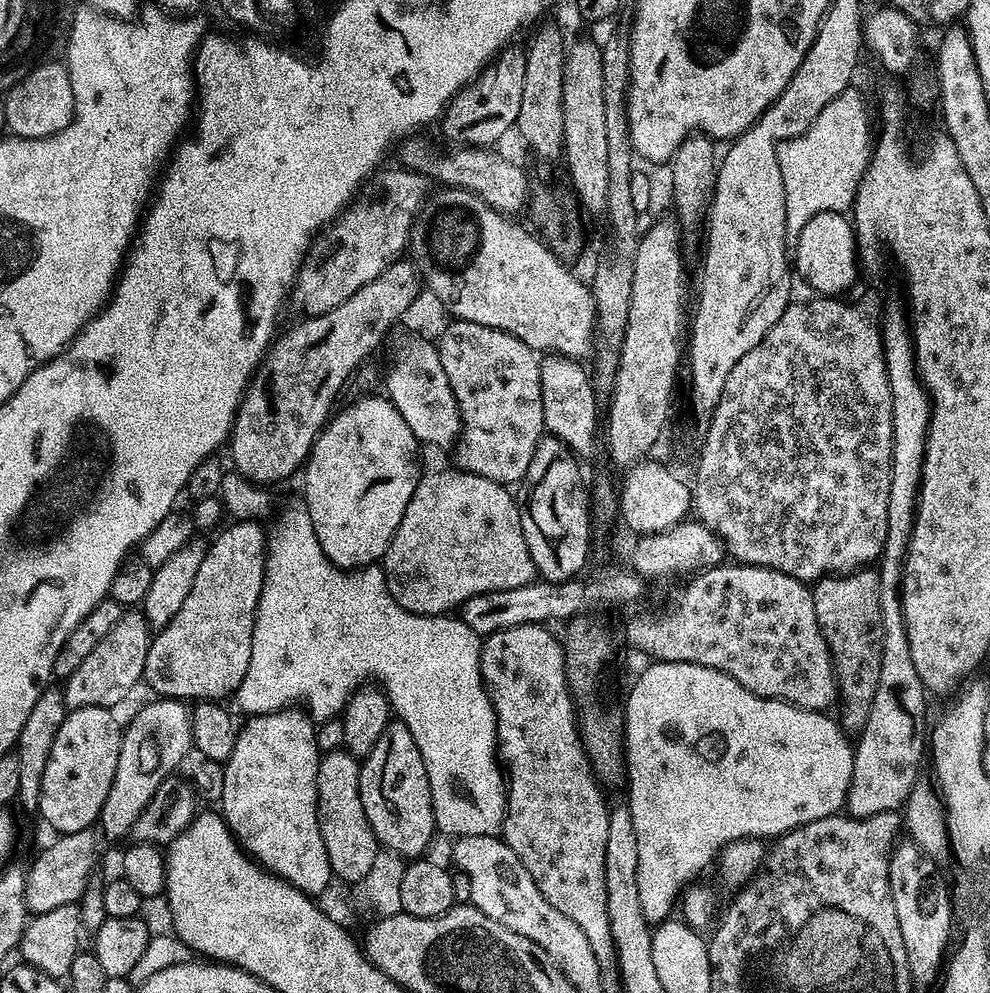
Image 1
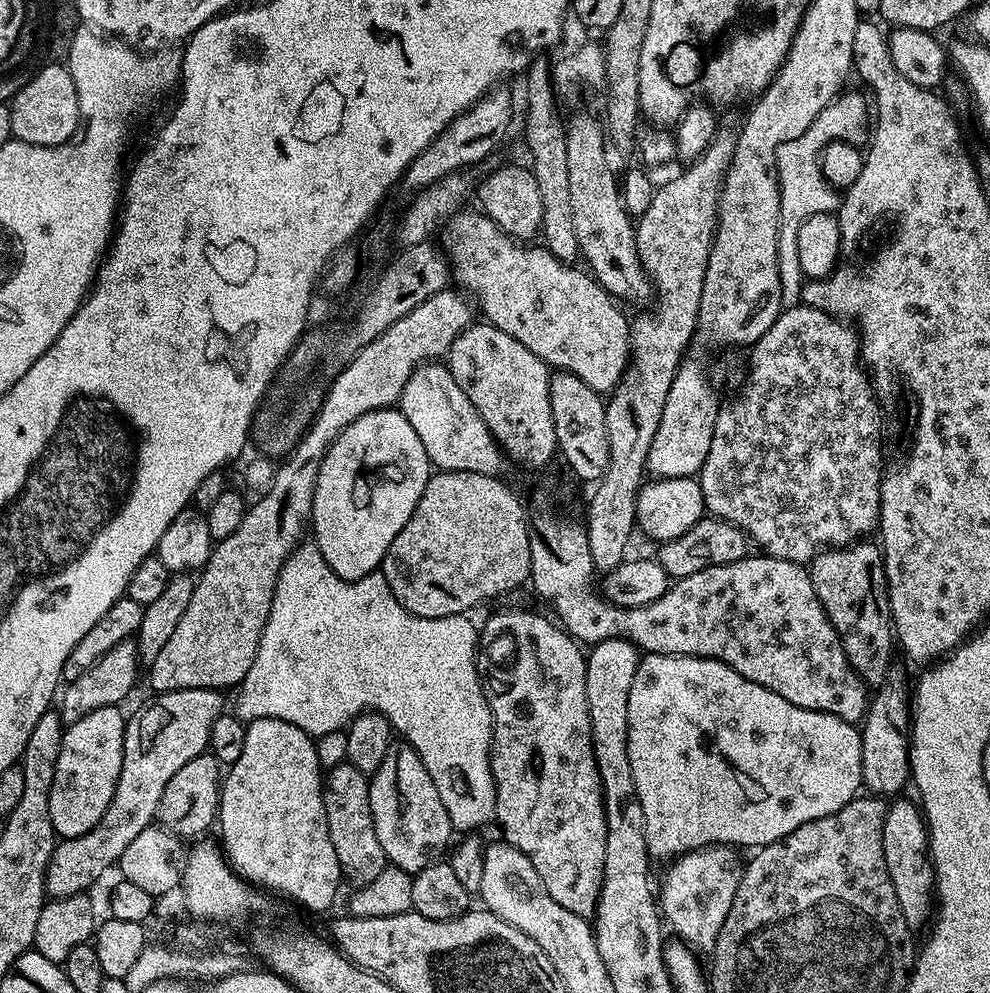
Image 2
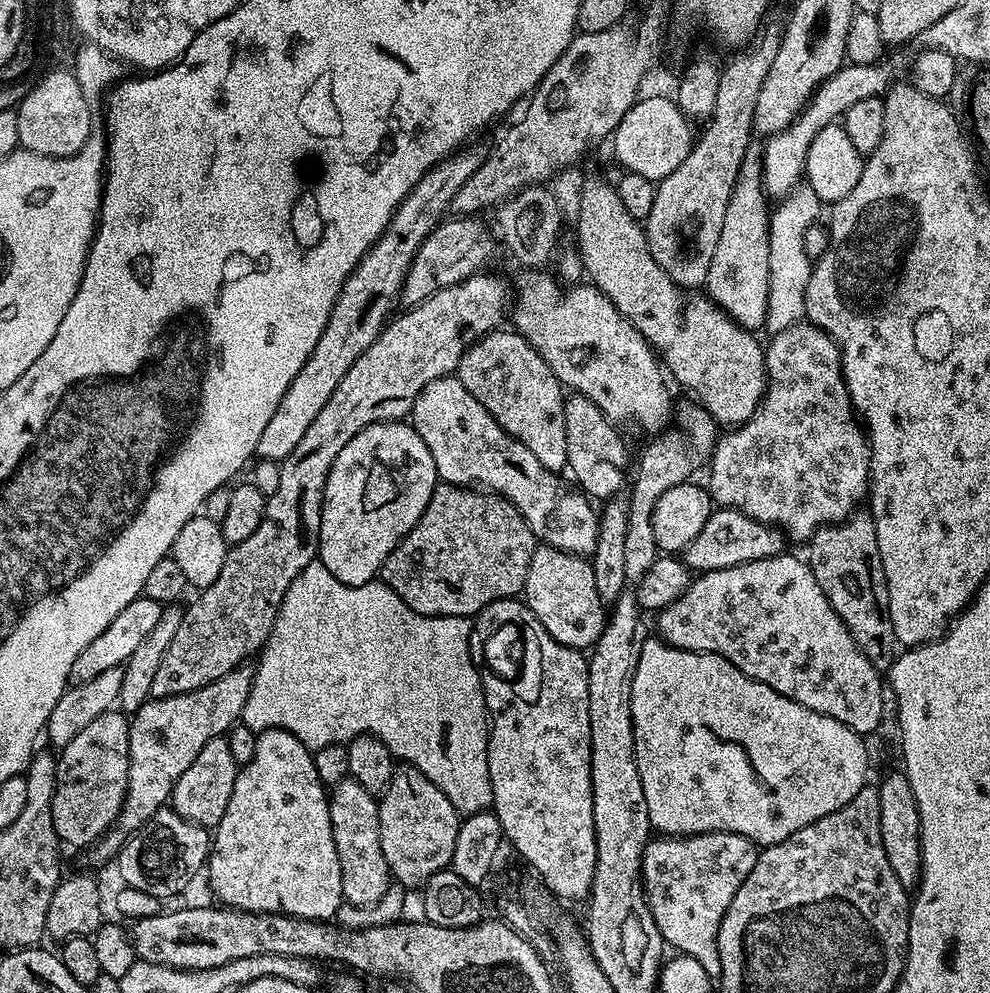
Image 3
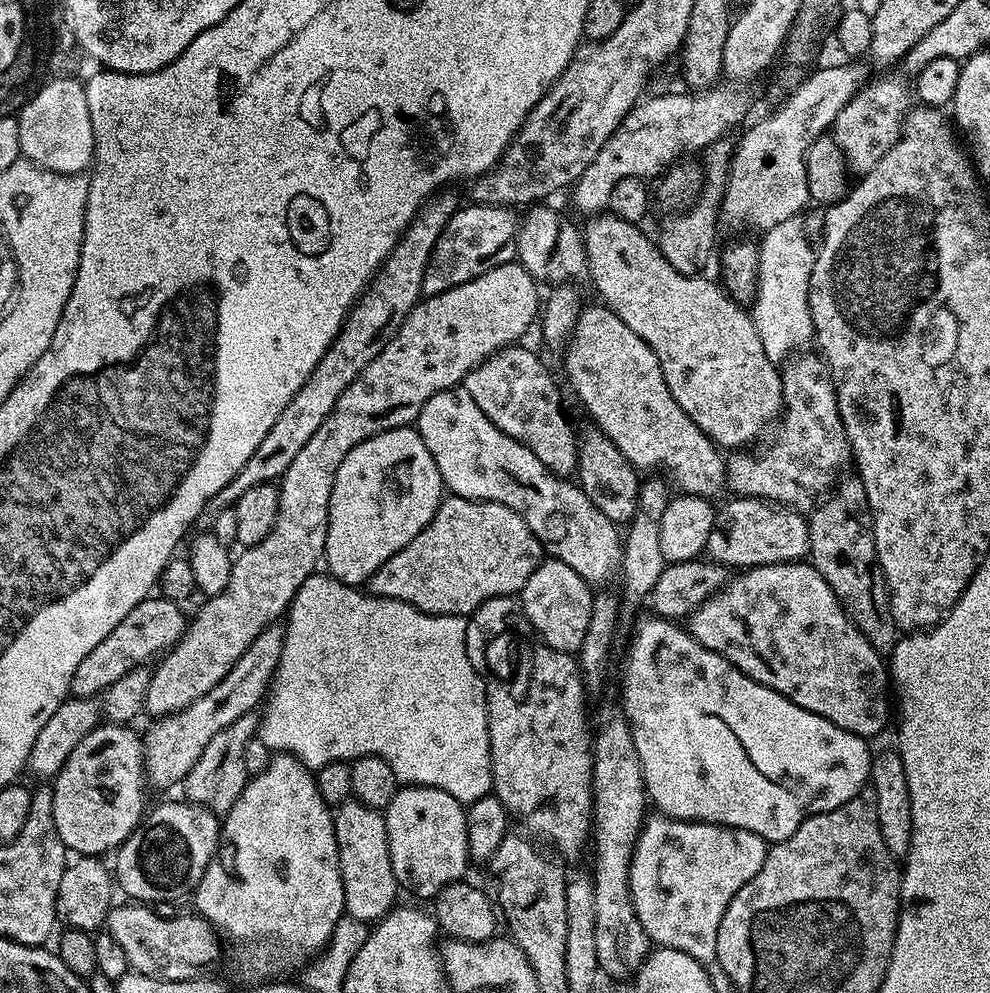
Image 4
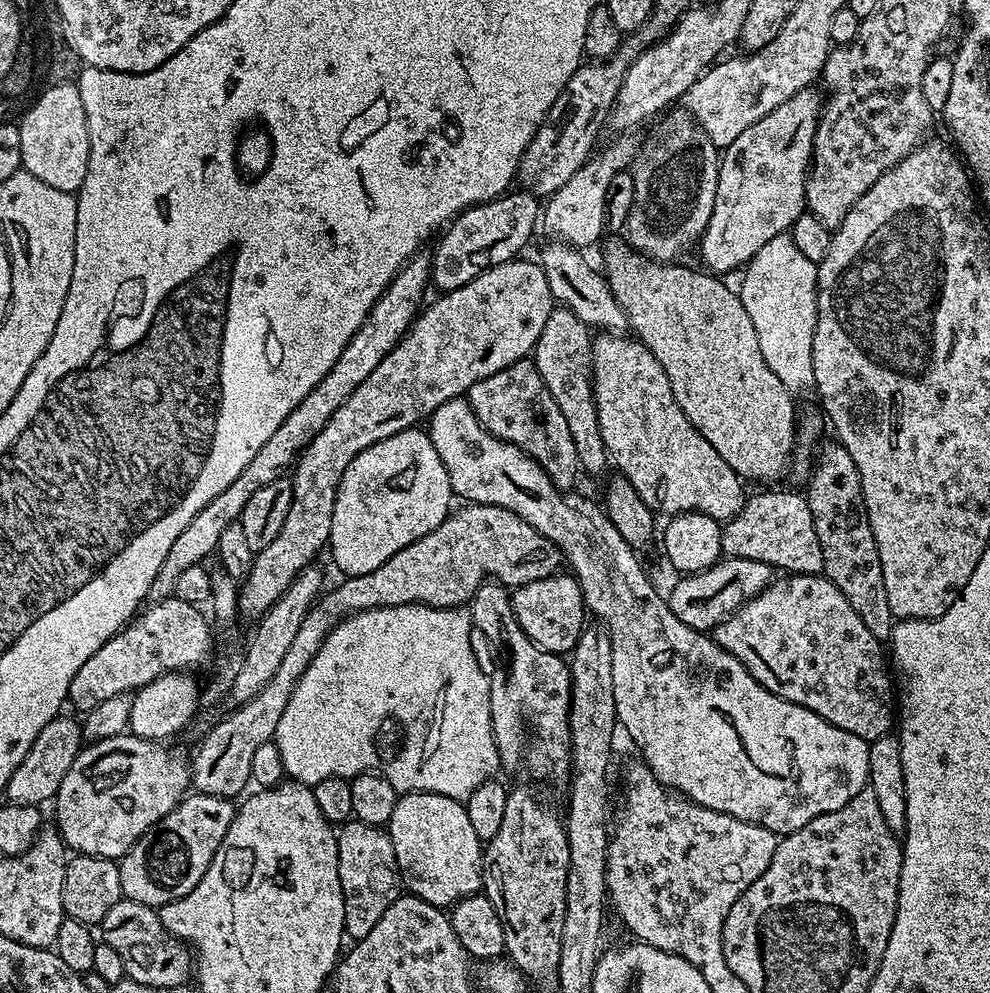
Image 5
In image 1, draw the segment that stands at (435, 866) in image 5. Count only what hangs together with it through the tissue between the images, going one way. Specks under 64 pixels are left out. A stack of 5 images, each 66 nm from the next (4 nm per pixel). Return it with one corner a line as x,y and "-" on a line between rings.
399,722
389,723
388,728
382,730
382,738
378,738
374,750
370,750
370,754
363,757
360,765
360,797
362,810
366,810
366,818
381,849
403,858
420,858
427,853
424,851
427,850
432,835
437,835
438,825
434,818
430,782
426,778
426,762
422,762
418,742
414,742
414,734
410,734
406,725

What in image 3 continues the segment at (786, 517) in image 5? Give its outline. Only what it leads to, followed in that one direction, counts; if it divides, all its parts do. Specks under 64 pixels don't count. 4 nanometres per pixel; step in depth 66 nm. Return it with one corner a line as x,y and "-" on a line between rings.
717,507
706,518
706,526
702,526
702,534
690,542
682,553
686,567
693,573
726,570
730,566
738,566
746,562
754,562
762,558
779,556
785,551
786,537
778,528
763,524
733,508

